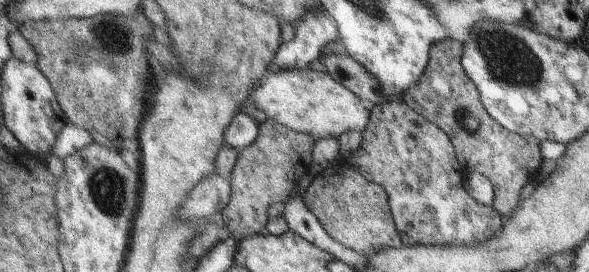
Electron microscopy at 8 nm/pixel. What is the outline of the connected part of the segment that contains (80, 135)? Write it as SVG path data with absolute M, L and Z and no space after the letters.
M67 122L62 127L62 133L60 133L60 137L58 137L52 153L50 155L44 155L41 158L48 165L48 157L55 156L61 159L70 157L70 155L74 155L78 151L88 149L92 143L94 143L94 137L92 137L92 133L86 127L80 127L76 123Z

